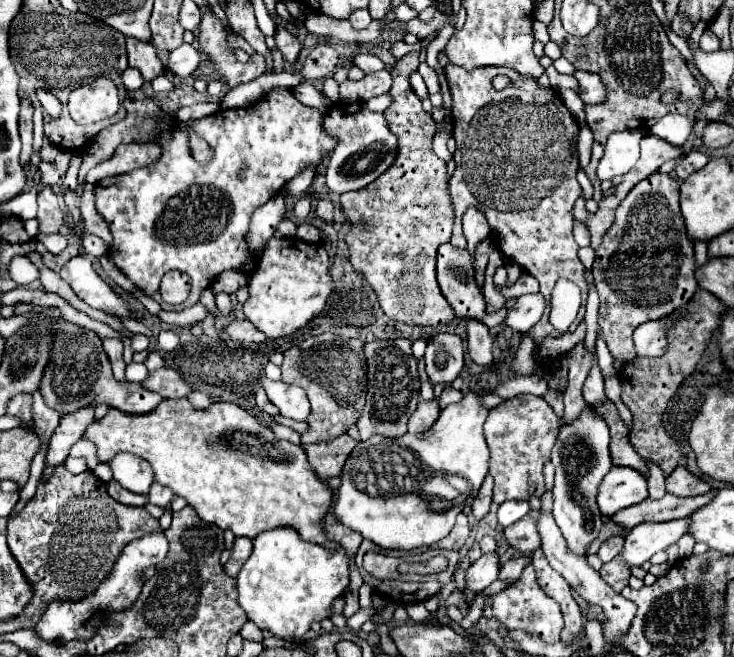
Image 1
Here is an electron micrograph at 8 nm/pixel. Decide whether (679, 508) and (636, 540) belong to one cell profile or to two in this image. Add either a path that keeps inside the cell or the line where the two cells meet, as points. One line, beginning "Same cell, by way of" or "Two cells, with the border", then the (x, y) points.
Two cells, with the border (628, 532), (631, 532), (631, 529), (634, 529), (637, 525), (640, 525), (644, 522), (664, 523), (667, 521), (674, 521), (675, 519), (687, 518)

